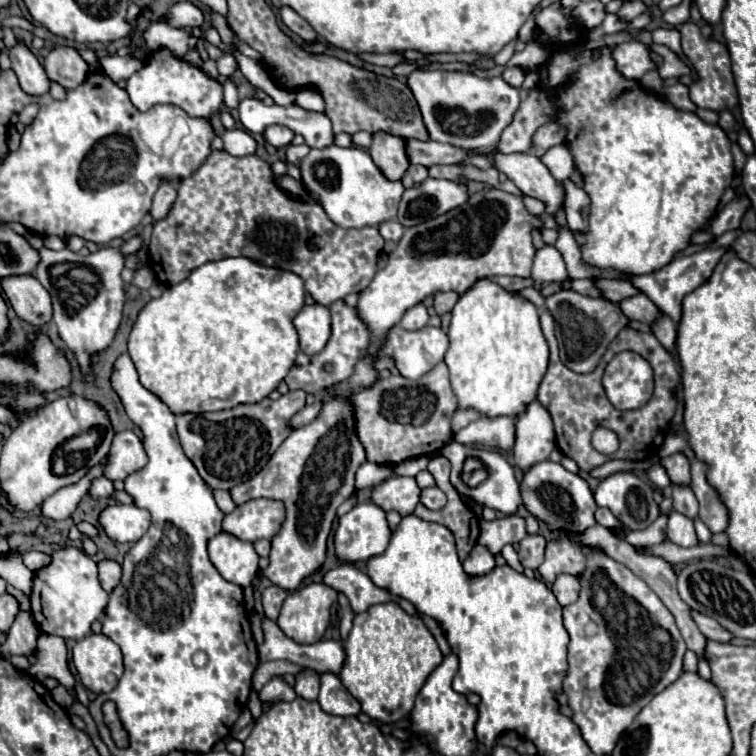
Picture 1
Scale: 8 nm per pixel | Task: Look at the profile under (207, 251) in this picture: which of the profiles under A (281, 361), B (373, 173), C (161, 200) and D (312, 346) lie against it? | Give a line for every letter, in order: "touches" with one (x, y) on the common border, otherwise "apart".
A: touches (249, 260)
B: touches (338, 224)
C: touches (171, 205)
D: touches (322, 304)

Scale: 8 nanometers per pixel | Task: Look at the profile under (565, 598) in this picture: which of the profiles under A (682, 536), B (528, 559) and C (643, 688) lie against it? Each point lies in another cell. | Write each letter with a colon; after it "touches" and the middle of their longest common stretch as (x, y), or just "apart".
A: apart
B: apart
C: touches (579, 594)

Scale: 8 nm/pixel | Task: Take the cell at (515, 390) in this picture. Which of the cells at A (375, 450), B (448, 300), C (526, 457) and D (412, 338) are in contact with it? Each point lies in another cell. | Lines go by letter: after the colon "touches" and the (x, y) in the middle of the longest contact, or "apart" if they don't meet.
A: touches (451, 385)
B: touches (455, 303)
C: touches (524, 408)
D: touches (448, 345)

